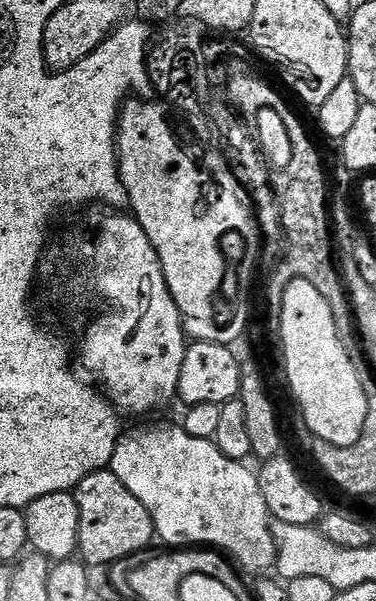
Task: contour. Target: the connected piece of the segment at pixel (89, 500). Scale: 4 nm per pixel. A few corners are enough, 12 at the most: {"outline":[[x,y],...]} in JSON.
{"outline":[[112,469],[77,485],[77,548],[112,567],[154,541],[147,508]]}

